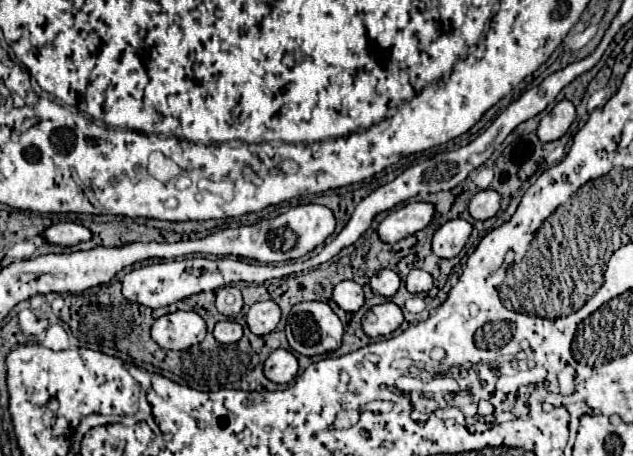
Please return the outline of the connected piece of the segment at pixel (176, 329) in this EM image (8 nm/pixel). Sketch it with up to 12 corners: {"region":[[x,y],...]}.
{"region":[[177,310],[151,326],[165,350],[185,350],[205,338],[197,312]]}

